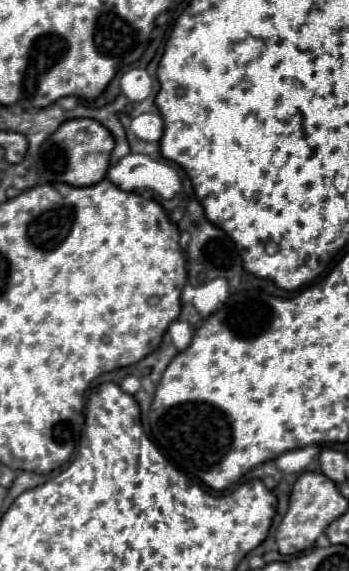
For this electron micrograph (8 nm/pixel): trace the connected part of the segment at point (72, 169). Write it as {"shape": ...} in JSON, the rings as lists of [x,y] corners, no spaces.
{"shape":[[[70,119],[64,121],[56,133],[52,133],[42,149],[40,159],[44,165],[44,181],[56,181],[56,183],[68,183],[74,187],[88,187],[94,183],[100,183],[106,177],[110,151],[114,149],[114,139],[110,131],[100,125],[94,119]]]}

